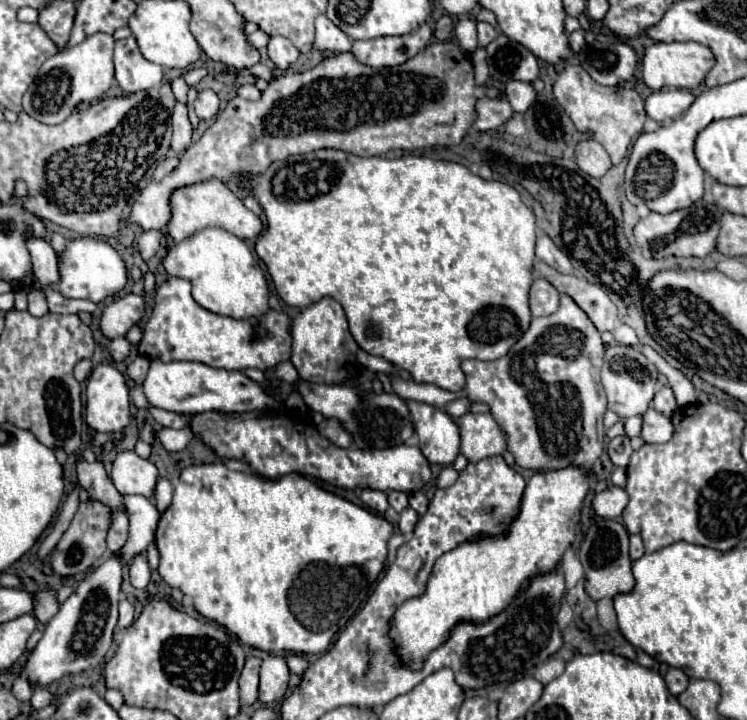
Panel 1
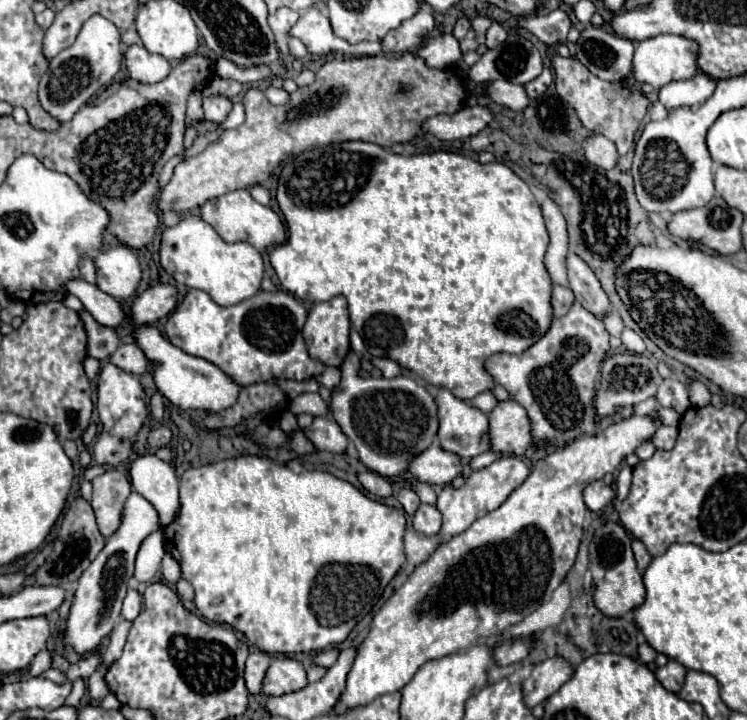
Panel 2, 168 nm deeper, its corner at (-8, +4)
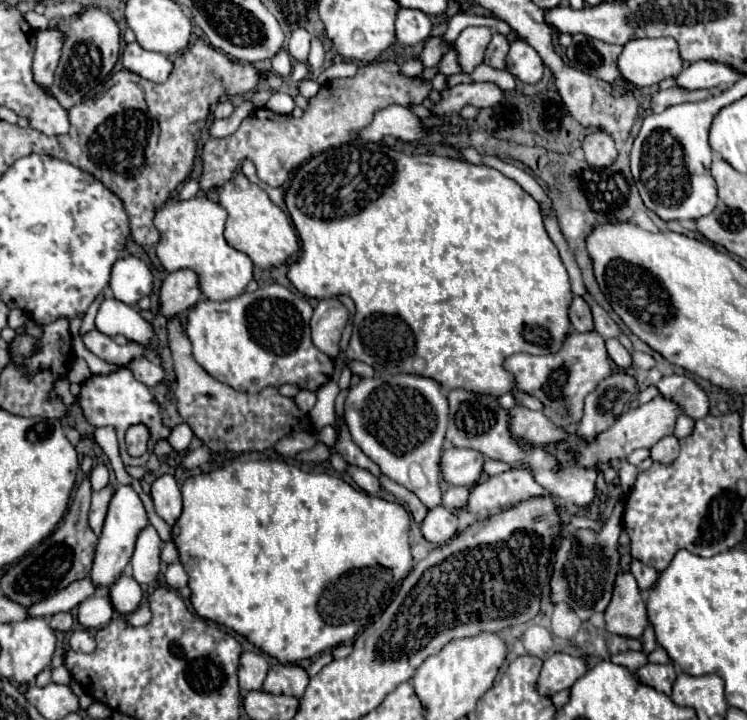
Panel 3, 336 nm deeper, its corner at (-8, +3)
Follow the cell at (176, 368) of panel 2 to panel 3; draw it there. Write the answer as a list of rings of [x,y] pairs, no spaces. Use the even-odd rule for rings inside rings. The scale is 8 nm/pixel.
[[[116,299],[102,301],[96,315],[96,329],[104,335],[124,335],[126,339],[138,343],[148,343],[154,335],[152,325],[144,321],[134,307]]]

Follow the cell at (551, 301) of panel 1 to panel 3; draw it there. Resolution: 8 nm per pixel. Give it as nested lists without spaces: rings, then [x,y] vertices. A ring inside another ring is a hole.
[[[574,297],[574,301],[572,301],[570,323],[572,323],[574,331],[580,331],[580,333],[590,333],[594,329],[590,305],[582,297]]]

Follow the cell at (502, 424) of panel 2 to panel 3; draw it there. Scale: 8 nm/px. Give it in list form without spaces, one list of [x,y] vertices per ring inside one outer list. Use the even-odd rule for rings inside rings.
[[[526,407],[512,409],[512,433],[518,439],[536,445],[556,445],[570,437],[570,433],[564,427],[552,423],[544,411],[532,411]]]

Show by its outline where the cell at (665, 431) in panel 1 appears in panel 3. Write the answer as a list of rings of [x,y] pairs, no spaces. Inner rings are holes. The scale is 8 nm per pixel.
[[[668,435],[668,437],[660,439],[650,451],[652,451],[652,453],[650,453],[652,461],[658,461],[658,463],[664,463],[664,465],[670,465],[670,463],[678,457],[680,445],[678,445],[678,439],[676,439],[674,435]]]

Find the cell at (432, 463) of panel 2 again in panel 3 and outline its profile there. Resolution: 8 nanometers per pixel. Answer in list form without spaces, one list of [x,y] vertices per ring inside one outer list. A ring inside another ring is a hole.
[[[446,449],[442,455],[442,477],[450,485],[476,485],[484,473],[486,457],[474,449]]]

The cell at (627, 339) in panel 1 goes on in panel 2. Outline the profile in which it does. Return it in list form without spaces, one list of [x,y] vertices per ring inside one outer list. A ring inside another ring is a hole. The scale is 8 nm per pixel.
[[[626,328],[624,332],[622,332],[622,344],[628,348],[628,350],[632,350],[632,352],[644,352],[646,350],[646,346],[644,346],[644,340],[634,332],[634,330],[630,330],[630,328]]]

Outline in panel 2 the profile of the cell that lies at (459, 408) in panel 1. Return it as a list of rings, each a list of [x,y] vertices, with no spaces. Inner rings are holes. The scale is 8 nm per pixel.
[[[486,390],[486,392],[480,392],[476,398],[472,398],[470,404],[472,404],[474,408],[478,408],[478,410],[482,410],[482,412],[488,414],[488,412],[496,406],[496,398],[492,396],[490,390]]]

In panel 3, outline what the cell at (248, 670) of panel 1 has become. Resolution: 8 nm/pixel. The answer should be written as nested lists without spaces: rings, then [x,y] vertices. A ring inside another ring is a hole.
[[[252,651],[242,653],[238,681],[240,681],[240,689],[244,693],[254,691],[254,689],[262,689],[266,673],[268,673],[268,661],[262,655],[252,653]]]

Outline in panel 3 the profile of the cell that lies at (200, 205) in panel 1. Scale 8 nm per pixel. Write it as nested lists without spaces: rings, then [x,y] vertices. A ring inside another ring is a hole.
[[[236,173],[222,185],[220,205],[228,211],[228,221],[224,231],[226,241],[234,249],[246,253],[256,267],[260,269],[280,267],[300,251],[298,235],[292,227],[290,217],[270,201],[264,189],[260,189],[256,183],[250,183],[244,173]]]

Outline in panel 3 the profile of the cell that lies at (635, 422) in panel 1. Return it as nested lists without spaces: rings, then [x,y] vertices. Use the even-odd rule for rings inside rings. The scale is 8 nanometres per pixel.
[[[680,415],[680,417],[676,419],[674,435],[676,435],[678,439],[684,439],[684,437],[692,435],[692,431],[694,431],[694,421],[692,421],[688,415]]]

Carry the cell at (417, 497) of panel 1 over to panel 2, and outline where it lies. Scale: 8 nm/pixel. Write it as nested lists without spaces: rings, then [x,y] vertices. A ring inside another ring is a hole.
[[[352,350],[342,363],[342,380],[332,390],[330,410],[332,418],[344,430],[344,434],[358,448],[360,460],[366,468],[392,478],[394,482],[412,480],[421,503],[434,504],[436,492],[424,482],[416,482],[406,470],[408,460],[428,448],[436,438],[438,418],[436,404],[430,392],[420,386],[414,378],[396,376],[396,378],[362,378],[358,374],[360,358]]]

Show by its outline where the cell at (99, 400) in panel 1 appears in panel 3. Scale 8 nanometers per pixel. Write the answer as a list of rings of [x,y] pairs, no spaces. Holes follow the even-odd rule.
[[[122,367],[122,369],[116,369],[108,375],[92,375],[88,381],[82,383],[82,391],[78,395],[78,403],[82,407],[82,413],[86,417],[86,421],[94,427],[102,427],[102,425],[112,425],[116,429],[116,435],[118,435],[118,443],[120,443],[120,457],[124,461],[124,465],[144,465],[148,461],[148,457],[152,455],[152,449],[142,455],[142,457],[130,457],[126,453],[126,447],[124,447],[124,433],[130,425],[134,423],[144,423],[150,433],[152,433],[152,443],[154,445],[156,441],[162,441],[170,435],[170,427],[166,427],[162,423],[162,415],[160,415],[160,407],[158,403],[154,401],[154,395],[152,391],[134,379],[132,371]]]

